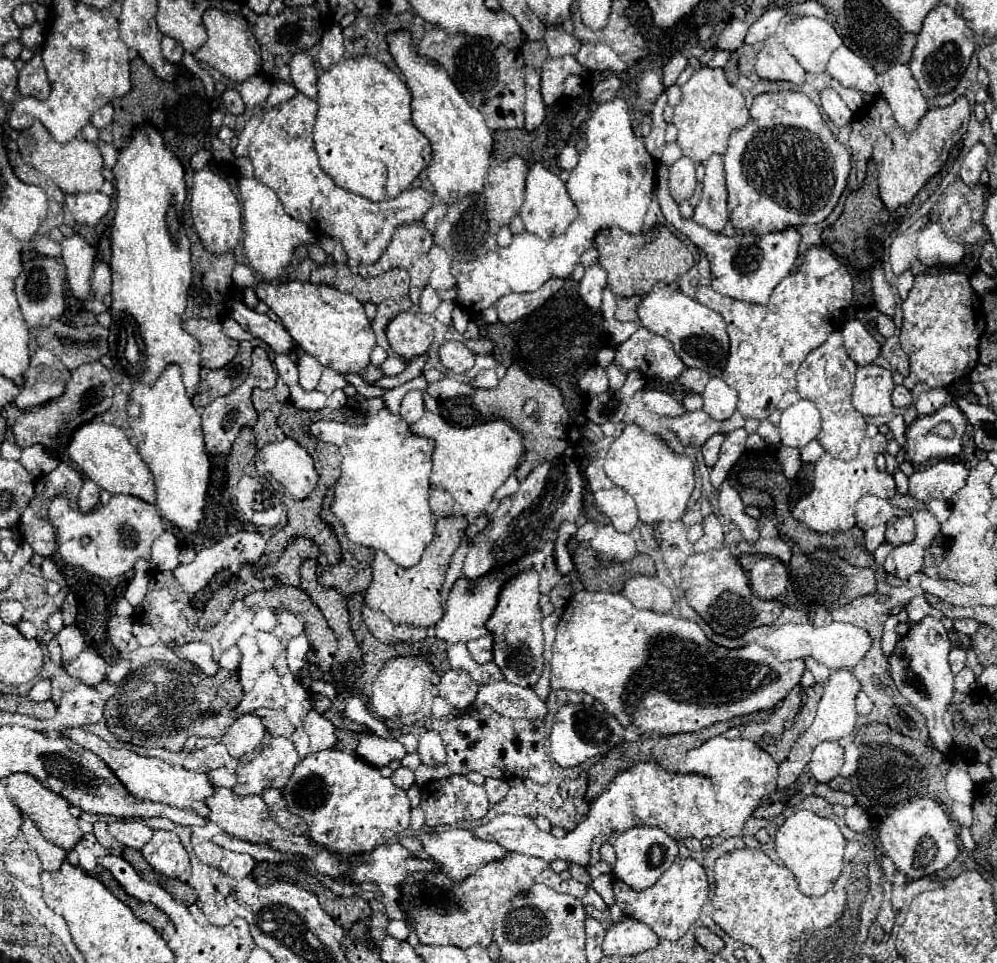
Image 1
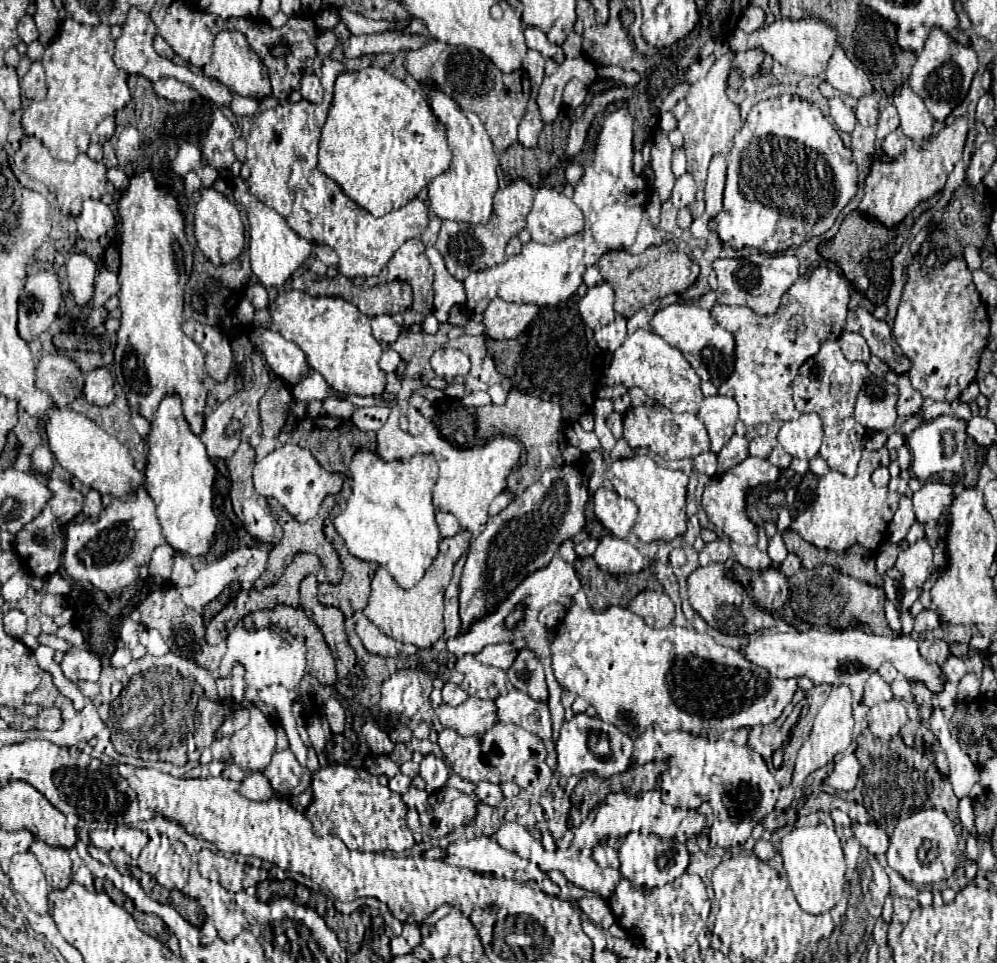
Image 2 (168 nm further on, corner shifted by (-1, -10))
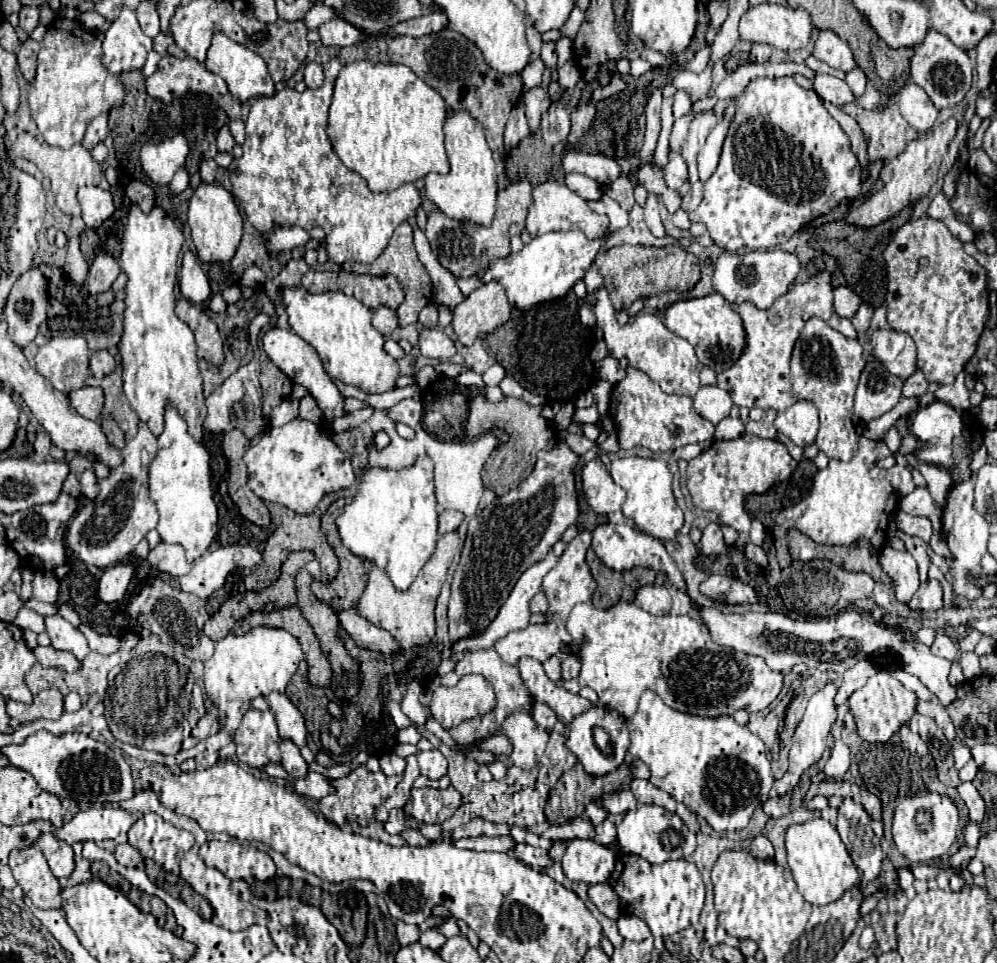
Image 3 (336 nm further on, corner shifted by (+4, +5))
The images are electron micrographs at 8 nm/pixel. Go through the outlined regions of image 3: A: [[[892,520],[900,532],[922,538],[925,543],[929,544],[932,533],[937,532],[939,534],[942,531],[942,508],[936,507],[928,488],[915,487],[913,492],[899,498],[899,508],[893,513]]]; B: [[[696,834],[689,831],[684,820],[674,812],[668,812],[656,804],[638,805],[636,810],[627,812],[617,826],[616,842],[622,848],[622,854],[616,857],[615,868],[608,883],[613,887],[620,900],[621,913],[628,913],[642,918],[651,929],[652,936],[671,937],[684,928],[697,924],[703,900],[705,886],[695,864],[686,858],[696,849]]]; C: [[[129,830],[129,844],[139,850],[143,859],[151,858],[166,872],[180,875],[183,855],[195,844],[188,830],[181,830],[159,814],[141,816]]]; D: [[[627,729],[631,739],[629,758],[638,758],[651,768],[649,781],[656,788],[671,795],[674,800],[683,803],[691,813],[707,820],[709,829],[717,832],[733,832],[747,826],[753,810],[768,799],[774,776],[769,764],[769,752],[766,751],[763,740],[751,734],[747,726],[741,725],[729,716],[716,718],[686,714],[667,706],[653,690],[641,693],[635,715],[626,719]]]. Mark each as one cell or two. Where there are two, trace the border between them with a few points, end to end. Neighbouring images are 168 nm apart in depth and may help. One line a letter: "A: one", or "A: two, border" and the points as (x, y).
A: two, border (898, 509), (911, 515), (923, 515), (930, 522), (931, 528), (934, 531)
B: two, border (622, 853), (638, 855), (651, 863), (660, 863), (668, 859), (685, 859)
C: one
D: one

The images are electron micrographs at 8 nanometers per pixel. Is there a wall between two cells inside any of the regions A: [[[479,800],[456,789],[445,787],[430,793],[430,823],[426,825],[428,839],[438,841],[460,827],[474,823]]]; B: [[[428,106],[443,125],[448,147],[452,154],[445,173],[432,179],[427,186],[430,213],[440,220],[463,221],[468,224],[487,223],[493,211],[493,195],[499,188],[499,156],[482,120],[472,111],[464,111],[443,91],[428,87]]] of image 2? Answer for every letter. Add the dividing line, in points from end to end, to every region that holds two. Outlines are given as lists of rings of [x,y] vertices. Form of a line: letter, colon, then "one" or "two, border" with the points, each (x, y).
A: one
B: one

